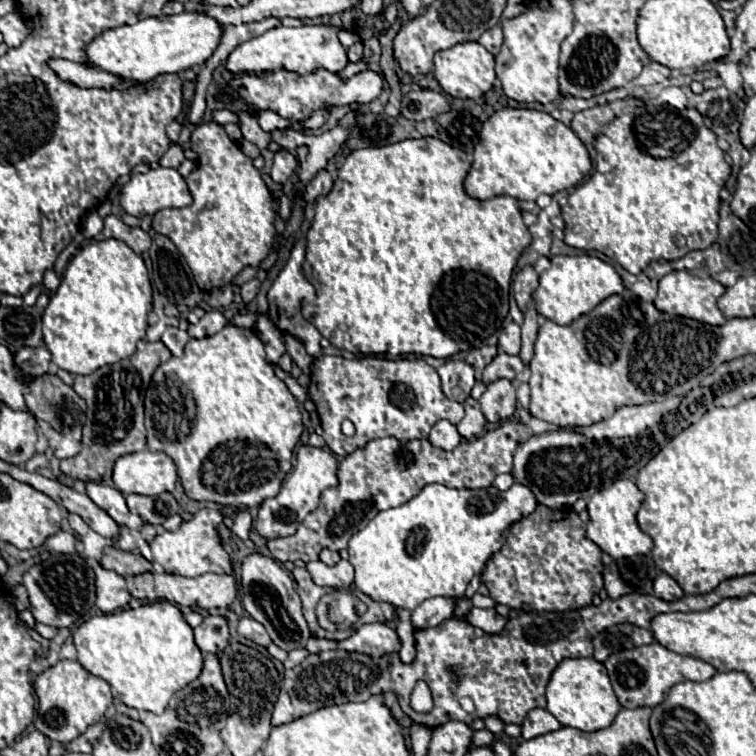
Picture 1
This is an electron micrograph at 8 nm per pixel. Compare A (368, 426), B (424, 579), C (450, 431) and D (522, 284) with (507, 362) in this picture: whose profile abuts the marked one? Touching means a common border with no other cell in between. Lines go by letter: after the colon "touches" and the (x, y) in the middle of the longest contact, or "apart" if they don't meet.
A: apart
B: apart
C: apart
D: apart

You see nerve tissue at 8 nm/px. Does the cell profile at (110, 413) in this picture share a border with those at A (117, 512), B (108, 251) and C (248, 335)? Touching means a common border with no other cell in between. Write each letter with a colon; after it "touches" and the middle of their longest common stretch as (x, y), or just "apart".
A: touches (98, 482)
B: touches (110, 364)
C: touches (144, 400)

